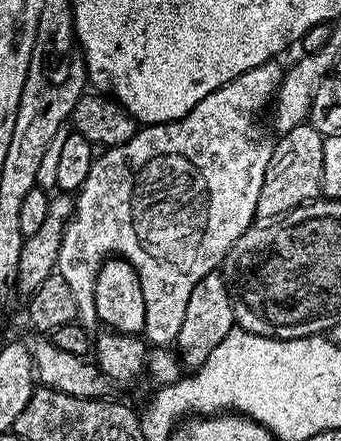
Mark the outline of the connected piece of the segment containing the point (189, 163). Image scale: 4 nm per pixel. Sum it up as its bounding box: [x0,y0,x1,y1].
[56,60,283,348]

